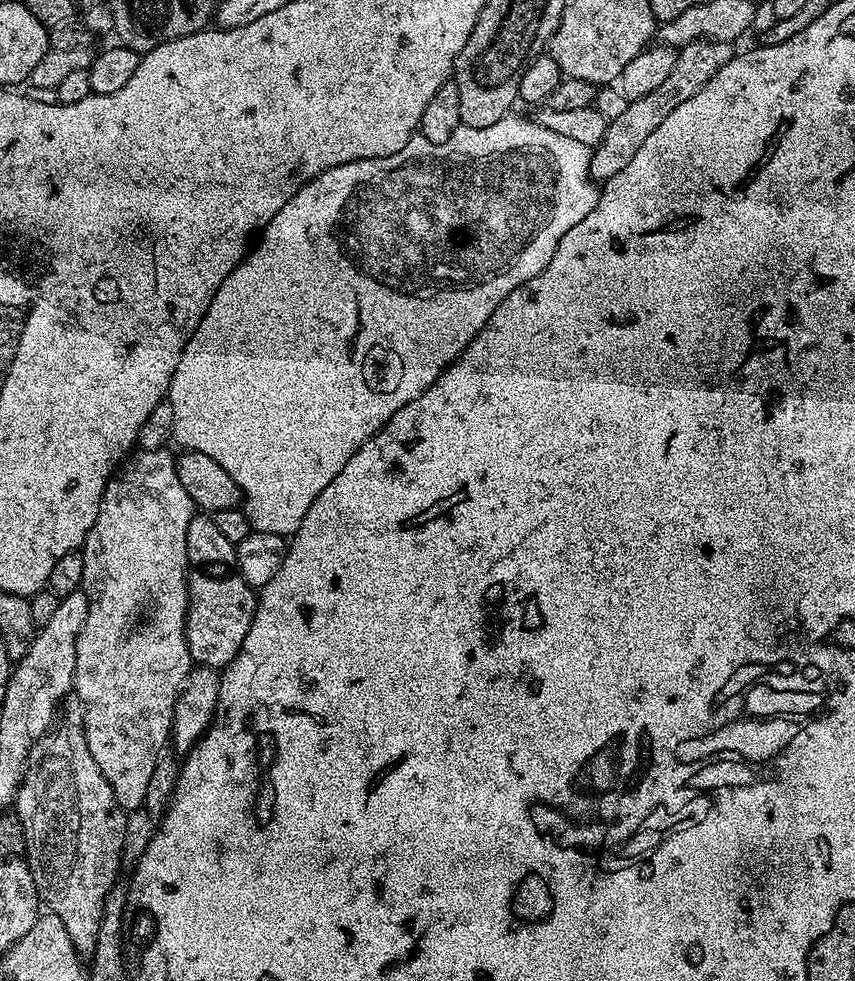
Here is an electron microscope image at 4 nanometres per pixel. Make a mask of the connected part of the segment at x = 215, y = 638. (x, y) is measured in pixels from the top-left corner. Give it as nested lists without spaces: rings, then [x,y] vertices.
[[[196,570],[188,577],[186,642],[193,661],[206,668],[222,670],[238,654],[250,622],[254,622],[258,592],[238,574],[207,576],[204,572],[207,571]]]

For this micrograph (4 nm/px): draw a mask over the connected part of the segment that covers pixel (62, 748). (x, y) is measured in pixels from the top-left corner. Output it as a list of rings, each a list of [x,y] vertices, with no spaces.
[[[79,723],[64,724],[60,729],[45,732],[44,737],[38,740],[30,750],[28,762],[24,765],[24,774],[20,777],[20,785],[14,797],[14,811],[22,822],[22,834],[24,835],[24,856],[28,861],[28,869],[32,872],[36,893],[39,894],[43,907],[53,912],[58,918],[62,918],[62,926],[66,926],[66,934],[70,934],[70,942],[74,942],[74,950],[81,958],[91,958],[98,942],[98,930],[102,926],[102,914],[104,903],[113,888],[117,885],[116,871],[120,868],[120,855],[124,852],[124,816],[125,809],[118,806],[114,798],[114,790],[102,778],[102,770],[98,770],[98,762],[90,755],[90,746],[86,746],[83,727]]]

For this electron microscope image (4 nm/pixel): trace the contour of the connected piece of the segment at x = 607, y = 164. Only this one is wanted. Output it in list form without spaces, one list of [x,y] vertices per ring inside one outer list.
[[[701,38],[683,45],[676,53],[674,70],[670,70],[670,78],[666,78],[666,82],[662,82],[658,90],[650,90],[650,94],[642,98],[629,100],[626,110],[619,114],[618,118],[607,121],[604,136],[600,143],[592,148],[590,175],[593,181],[603,182],[614,178],[614,174],[618,174],[618,170],[622,170],[622,166],[626,166],[626,162],[630,162],[634,154],[638,154],[638,146],[642,146],[642,142],[650,138],[651,132],[676,107],[682,106],[686,98],[694,98],[694,94],[698,94],[698,90],[702,90],[702,86],[706,86],[706,82],[710,82],[710,78],[714,78],[714,74],[718,74],[722,66],[726,66],[726,62],[734,55],[732,48],[731,43],[721,42],[715,38]]]

